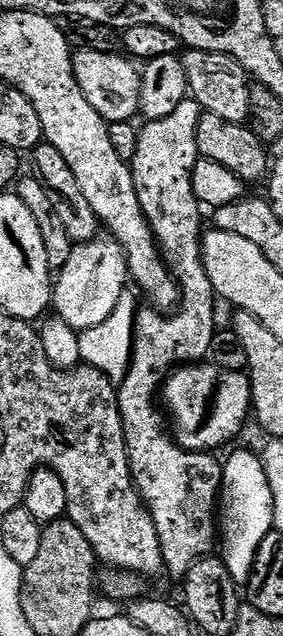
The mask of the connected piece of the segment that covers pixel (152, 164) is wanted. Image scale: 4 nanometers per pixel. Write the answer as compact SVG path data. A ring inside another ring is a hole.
M188 96L185 100L181 100L181 104L177 104L176 110L171 115L161 116L161 120L147 122L145 128L142 127L138 131L136 155L129 163L133 184L141 200L141 208L145 212L147 223L151 225L151 231L156 236L163 261L171 267L179 283L181 301L177 309L168 314L154 308L140 309L136 313L135 339L131 349L129 372L125 380L117 386L119 411L123 421L127 455L131 461L131 478L139 489L139 495L143 497L143 503L147 505L147 513L153 516L159 547L163 550L163 565L166 573L168 575L171 573L176 580L186 578L189 568L197 564L197 560L208 557L216 549L217 507L220 505L224 465L220 459L215 459L214 453L184 450L169 433L164 411L157 401L157 395L173 368L180 364L198 364L210 355L213 336L217 329L215 323L217 295L203 263L205 225L203 226L202 212L204 211L201 209L198 196L194 194L194 166L201 159L197 148L197 124L204 112L203 107L199 106L194 98Z

